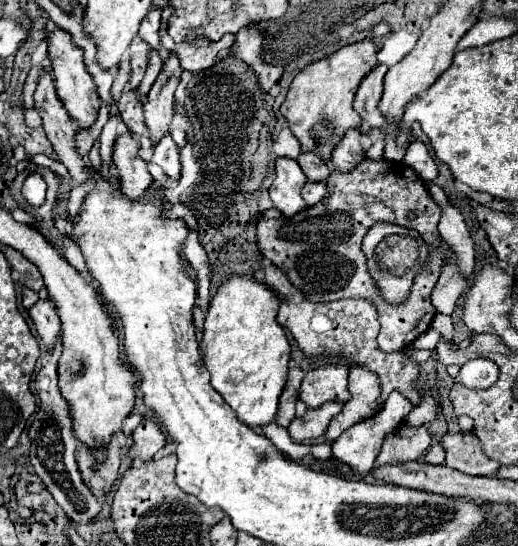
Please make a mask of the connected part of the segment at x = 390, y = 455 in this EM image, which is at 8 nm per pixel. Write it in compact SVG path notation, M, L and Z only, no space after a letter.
M398 426L382 444L382 450L376 458L376 464L388 462L410 462L420 460L422 454L430 448L430 434L426 428L404 428Z

